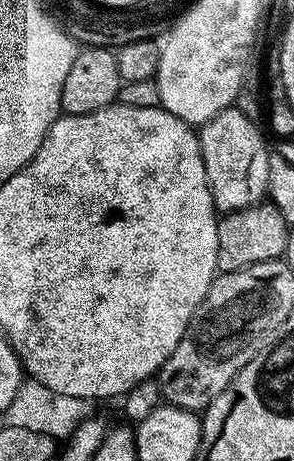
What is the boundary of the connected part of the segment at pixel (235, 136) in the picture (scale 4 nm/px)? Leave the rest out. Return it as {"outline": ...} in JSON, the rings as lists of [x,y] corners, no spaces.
{"outline":[[[229,108],[218,112],[199,127],[202,160],[206,164],[208,187],[212,190],[212,200],[217,211],[231,212],[245,204],[255,203],[268,189],[270,147],[264,143],[256,125],[242,111]]]}

